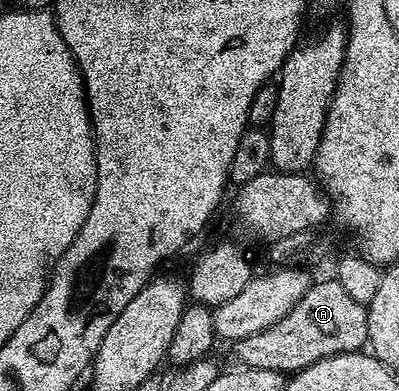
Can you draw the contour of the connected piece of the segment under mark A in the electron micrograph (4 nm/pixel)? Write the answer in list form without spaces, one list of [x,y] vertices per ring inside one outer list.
[[[335,278],[310,283],[309,289],[287,315],[279,318],[275,326],[259,330],[247,338],[236,341],[237,356],[246,368],[275,370],[296,374],[323,358],[344,352],[360,352],[369,343],[369,313],[366,305],[355,302]]]

